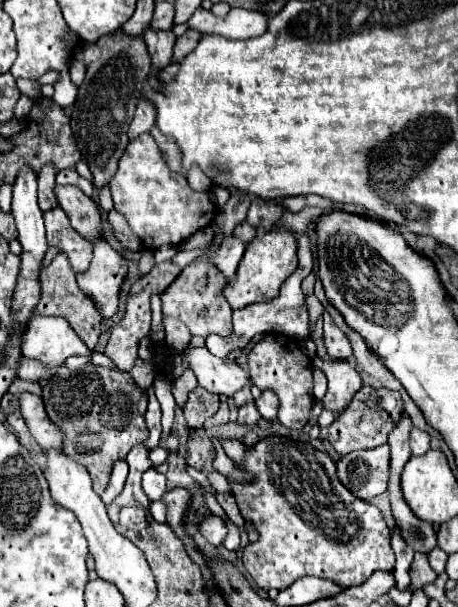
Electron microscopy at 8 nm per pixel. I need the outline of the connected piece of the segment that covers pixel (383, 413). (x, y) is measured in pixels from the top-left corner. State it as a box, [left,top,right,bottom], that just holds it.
[320,385,404,455]

